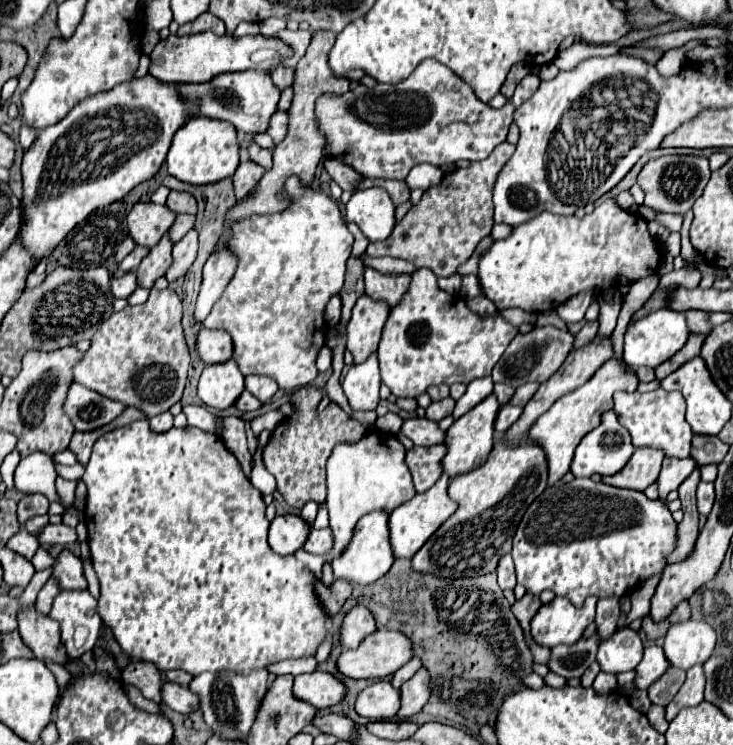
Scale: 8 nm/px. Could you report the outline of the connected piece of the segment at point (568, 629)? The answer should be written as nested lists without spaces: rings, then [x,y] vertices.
[[[554,597],[550,603],[542,605],[536,617],[532,619],[532,637],[538,645],[556,647],[560,643],[576,643],[584,629],[594,621],[596,611],[594,597],[586,599],[578,609],[566,597]]]

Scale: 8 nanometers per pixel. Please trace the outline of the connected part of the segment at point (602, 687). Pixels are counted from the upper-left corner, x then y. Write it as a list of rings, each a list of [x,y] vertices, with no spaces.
[[[598,673],[596,681],[594,681],[594,691],[598,691],[598,695],[606,695],[614,689],[618,689],[618,683],[616,683],[616,677],[614,675],[608,675],[608,673]]]

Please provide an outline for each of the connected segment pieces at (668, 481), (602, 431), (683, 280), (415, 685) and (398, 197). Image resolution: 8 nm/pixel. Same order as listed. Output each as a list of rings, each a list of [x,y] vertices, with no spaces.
[[[690,457],[688,459],[664,459],[662,471],[656,481],[660,499],[664,501],[666,495],[674,491],[692,473],[692,469],[696,469],[696,463]]]
[[[608,411],[606,415],[602,415],[602,423],[596,429],[592,429],[580,441],[580,445],[576,447],[570,473],[574,477],[592,477],[594,473],[598,473],[598,475],[614,475],[628,463],[632,453],[634,453],[634,447],[630,443],[630,433],[626,431],[626,427],[622,427],[618,423],[614,411]]]
[[[684,267],[660,276],[659,287],[667,288],[672,287],[672,285],[680,285],[688,289],[694,289],[698,283],[700,283],[700,273],[696,269]]]
[[[418,669],[418,673],[400,687],[400,709],[396,713],[398,719],[408,719],[410,715],[416,715],[422,711],[424,703],[430,697],[428,685],[430,685],[428,671]]]
[[[362,177],[362,183],[358,185],[358,189],[368,189],[368,187],[382,187],[390,193],[394,205],[400,205],[404,201],[410,199],[410,189],[406,185],[406,181],[394,181],[394,179],[368,179]]]

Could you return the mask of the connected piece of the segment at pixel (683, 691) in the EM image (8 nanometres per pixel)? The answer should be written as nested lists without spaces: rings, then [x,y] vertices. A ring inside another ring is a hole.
[[[700,665],[688,669],[688,677],[676,697],[666,705],[666,721],[672,721],[680,709],[694,707],[704,701],[704,671]]]

